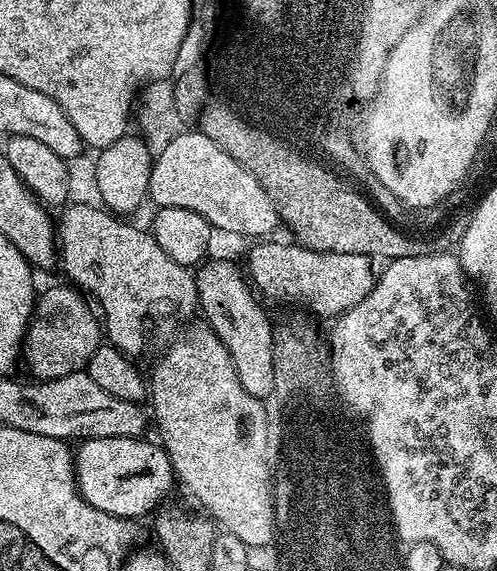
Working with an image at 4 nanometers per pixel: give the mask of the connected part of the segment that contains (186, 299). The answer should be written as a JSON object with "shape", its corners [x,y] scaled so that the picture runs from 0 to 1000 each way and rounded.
{"shape":[[[147,356],[129,361],[123,370],[127,378],[115,384],[117,459],[123,468],[127,461],[129,478],[145,489],[137,490],[195,532],[211,574],[213,599],[243,618],[280,625],[296,601],[296,571],[310,559],[328,559],[334,552],[376,552],[398,539],[400,515],[392,482],[386,469],[356,464],[356,457],[348,457],[348,450],[340,450],[340,443],[316,429],[302,403],[288,399],[286,405],[264,391],[245,391],[237,375],[205,361],[181,363],[175,356]]]}

